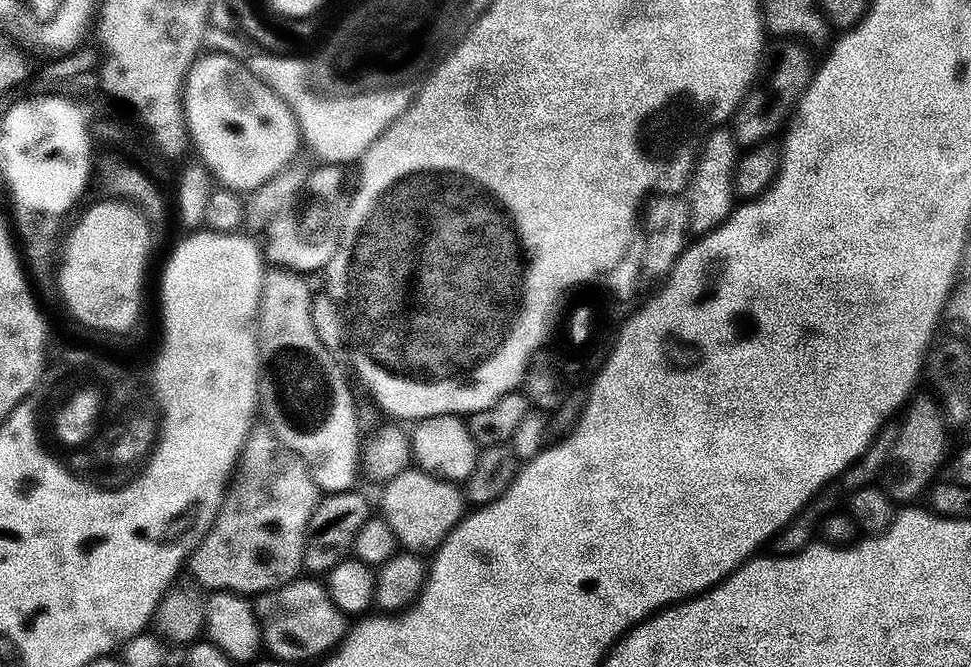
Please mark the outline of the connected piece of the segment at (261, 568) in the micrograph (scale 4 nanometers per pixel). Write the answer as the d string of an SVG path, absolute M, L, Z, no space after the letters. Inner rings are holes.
M271 430L263 431L253 431L244 443L218 514L186 561L187 571L192 571L191 579L209 593L236 592L239 596L255 598L261 592L286 586L301 575L304 567L304 539L322 493L306 462L302 462L302 458L298 458L298 454L287 448Z

